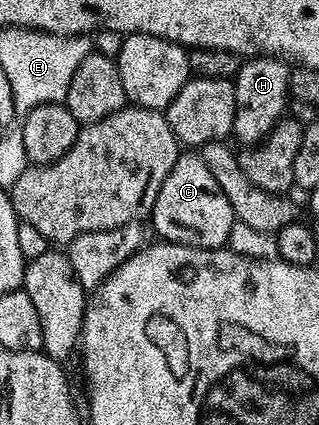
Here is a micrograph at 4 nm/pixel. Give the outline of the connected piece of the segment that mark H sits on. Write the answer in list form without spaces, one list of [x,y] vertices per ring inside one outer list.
[[[254,56],[245,59],[234,77],[236,86],[236,117],[232,136],[240,139],[244,146],[255,146],[266,139],[270,130],[285,115],[289,107],[290,68],[283,60],[274,56]]]

